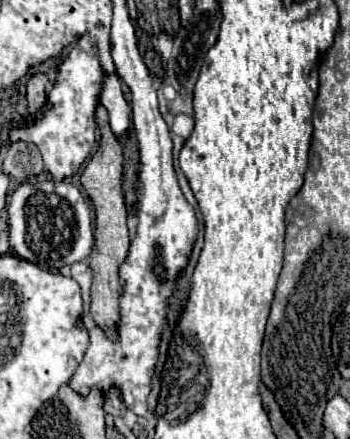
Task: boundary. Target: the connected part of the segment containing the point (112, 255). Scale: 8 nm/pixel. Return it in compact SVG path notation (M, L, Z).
M102 104L96 108L96 124L100 126L100 146L80 176L80 182L84 190L88 192L94 204L94 212L96 212L96 232L94 232L96 246L90 256L90 268L94 272L90 314L110 340L118 340L118 332L116 332L118 320L120 320L118 268L126 260L128 246L130 246L128 226L126 226L126 206L124 206L124 196L122 196L122 146L108 126L108 110Z

